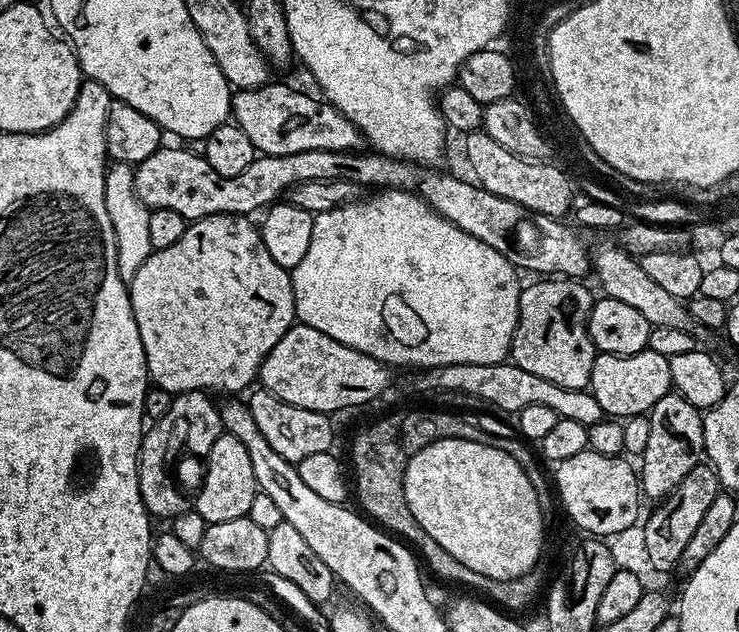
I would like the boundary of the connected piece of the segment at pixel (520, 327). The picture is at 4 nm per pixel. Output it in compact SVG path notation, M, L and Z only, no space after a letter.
M576 278L533 280L536 280L533 284L525 283L520 290L520 309L512 339L511 363L522 366L522 370L527 370L529 374L534 374L538 378L546 378L546 382L554 382L554 386L562 386L566 390L587 389L598 355L588 333L588 319L594 303L594 295L592 296L591 290L584 285L584 282Z

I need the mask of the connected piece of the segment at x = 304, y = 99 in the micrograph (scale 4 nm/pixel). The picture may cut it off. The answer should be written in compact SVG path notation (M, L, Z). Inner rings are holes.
M269 82L257 88L233 91L231 119L262 156L302 154L302 150L351 152L362 144L360 129L346 118L346 114L323 99L315 100L310 93L299 92L288 84Z

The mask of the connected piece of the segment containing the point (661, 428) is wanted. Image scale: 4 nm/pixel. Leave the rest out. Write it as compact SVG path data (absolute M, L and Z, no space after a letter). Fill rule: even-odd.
M674 390L655 403L648 413L650 420L649 443L640 457L638 475L641 491L648 499L664 499L686 478L686 474L701 463L704 453L704 419L701 411L692 403L686 402Z

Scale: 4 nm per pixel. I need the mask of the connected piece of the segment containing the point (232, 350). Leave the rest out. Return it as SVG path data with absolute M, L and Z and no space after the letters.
M203 216L201 220L193 220L182 234L182 238L174 242L174 246L149 251L146 262L142 262L142 266L136 268L134 278L128 284L128 297L134 310L134 322L138 322L138 334L142 338L142 346L146 354L148 374L155 387L173 394L202 391L209 394L217 394L216 392L240 394L243 388L251 389L257 383L266 354L270 354L278 338L282 338L282 334L286 334L286 330L290 330L293 324L297 323L296 303L289 269L278 266L278 262L270 258L270 250L266 250L262 242L259 227L255 223L251 224L250 221L248 216Z

